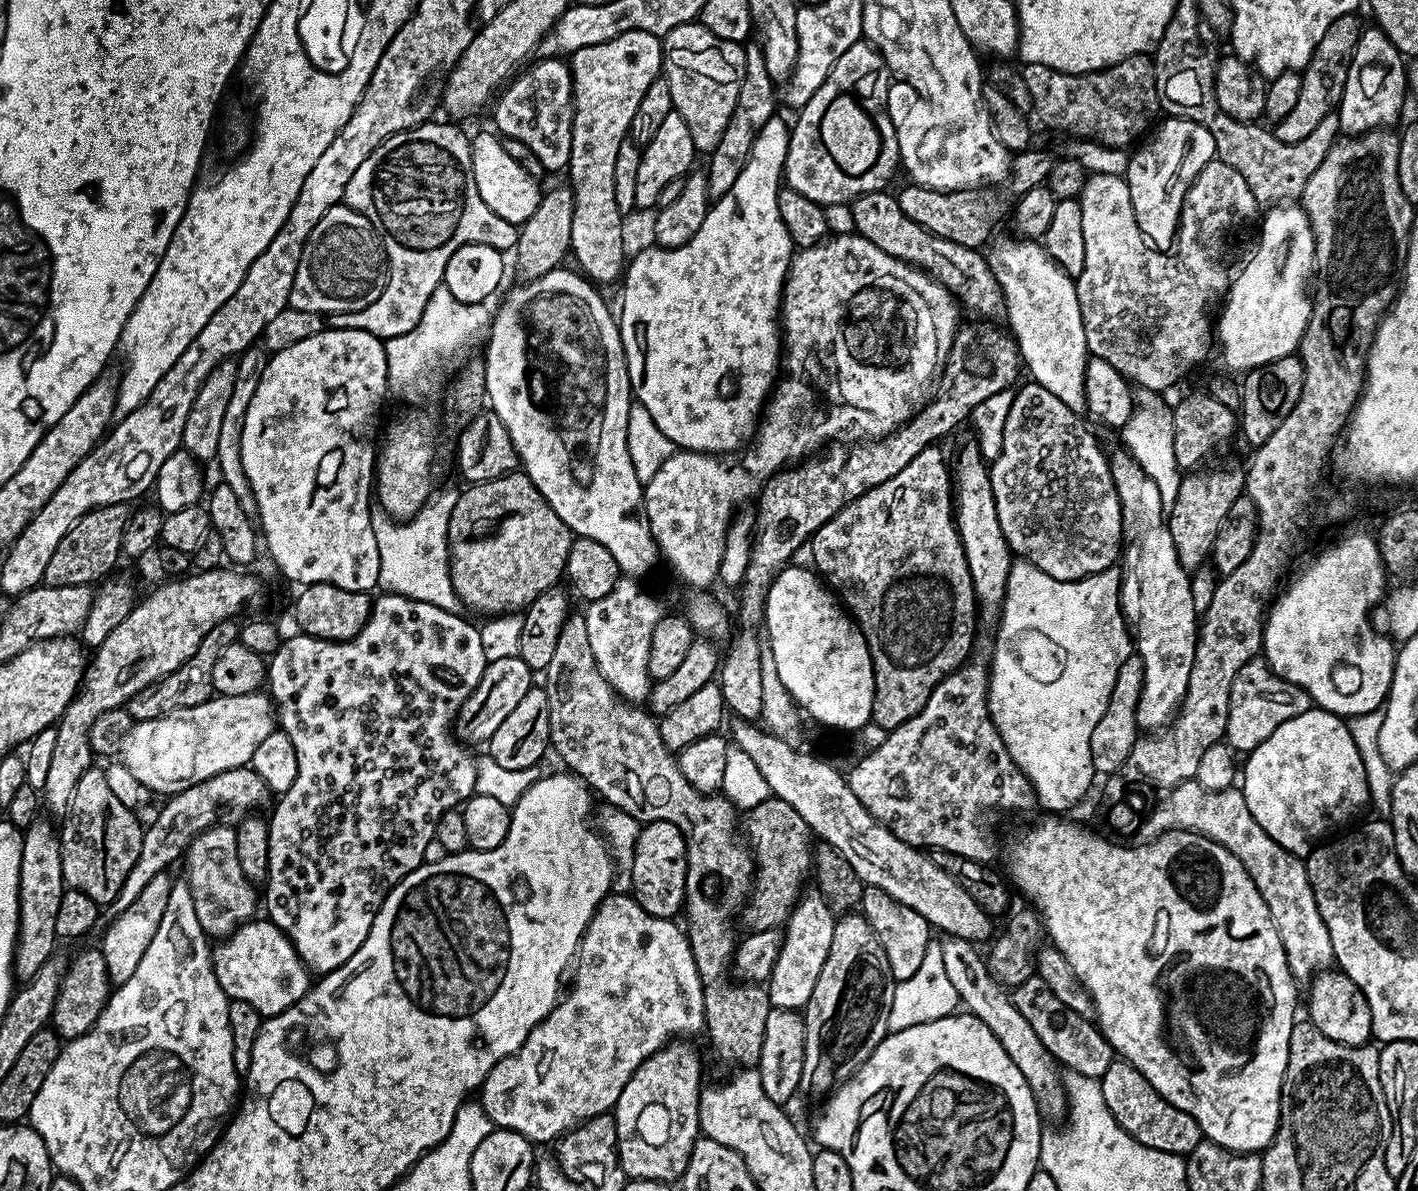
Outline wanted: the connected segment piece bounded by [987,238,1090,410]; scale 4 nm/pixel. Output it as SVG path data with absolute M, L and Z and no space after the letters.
M1011 238L991 245L988 265L1000 284L1011 335L1020 349L1020 359L1035 383L1062 398L1066 406L1085 407L1084 379L1090 359L1076 282L1050 258L1043 243L1035 239Z

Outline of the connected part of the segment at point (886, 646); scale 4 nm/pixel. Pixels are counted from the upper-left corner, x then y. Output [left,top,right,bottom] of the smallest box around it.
[810,449,978,730]

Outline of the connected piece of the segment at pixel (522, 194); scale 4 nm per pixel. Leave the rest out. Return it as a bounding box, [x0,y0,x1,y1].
[471,132,541,226]

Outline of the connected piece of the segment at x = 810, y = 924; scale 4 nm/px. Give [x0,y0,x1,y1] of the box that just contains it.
[766,894,837,1010]

